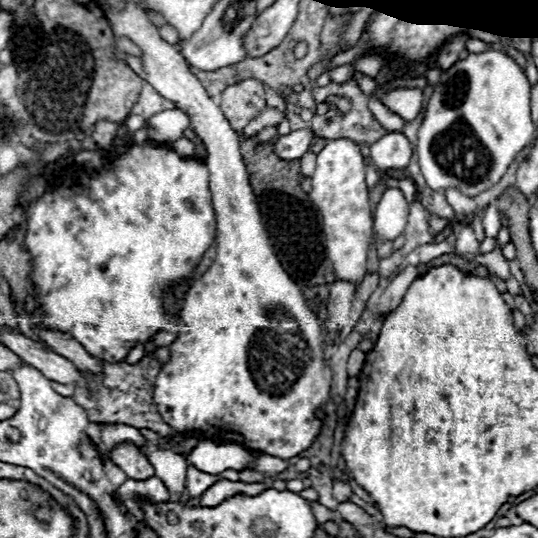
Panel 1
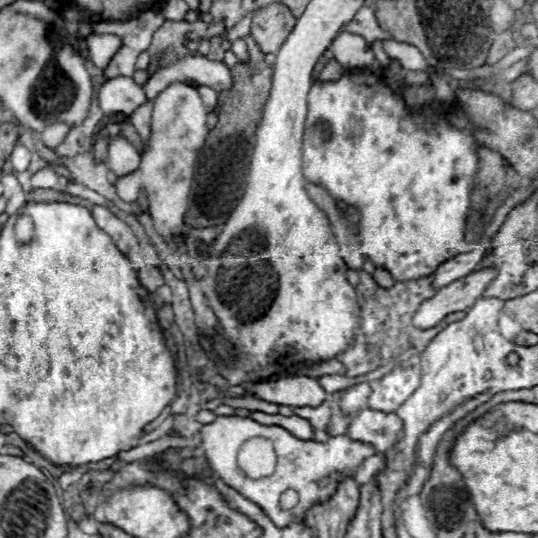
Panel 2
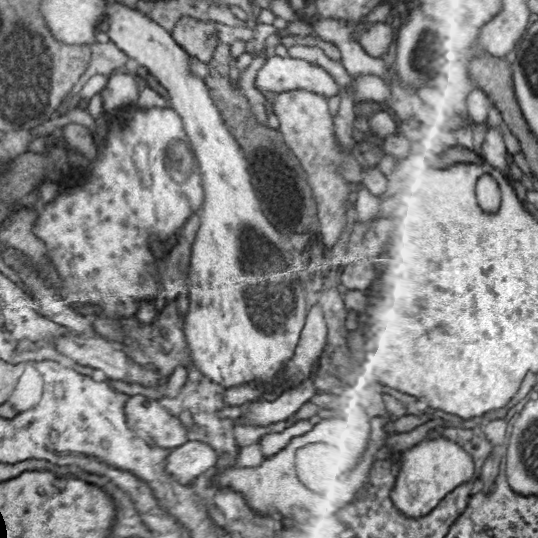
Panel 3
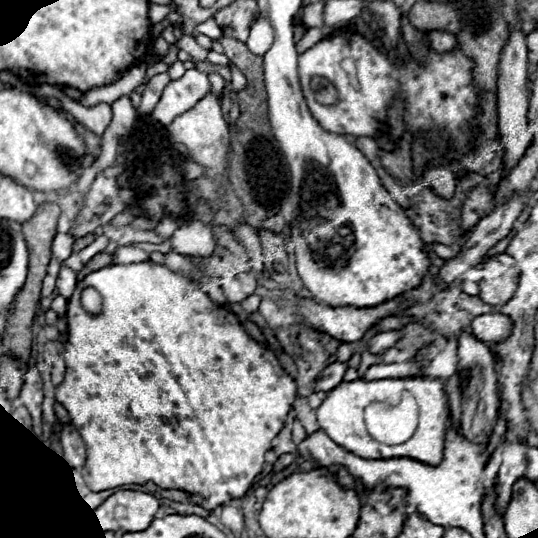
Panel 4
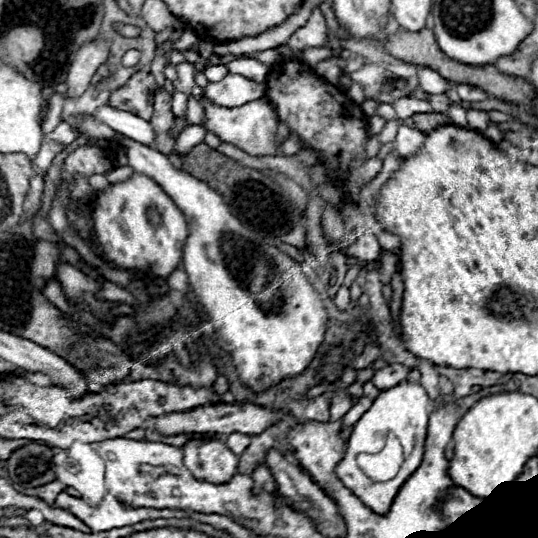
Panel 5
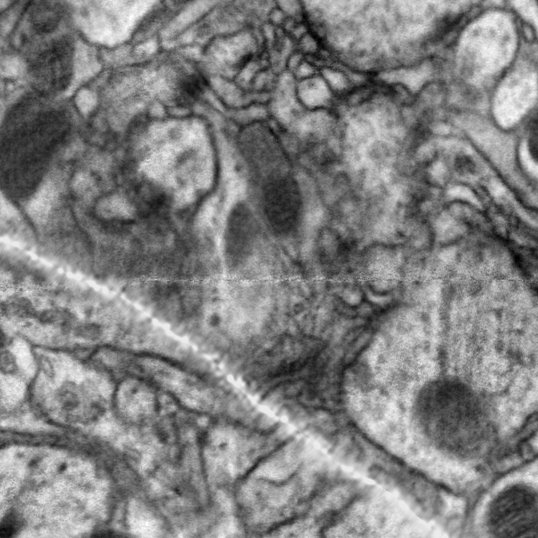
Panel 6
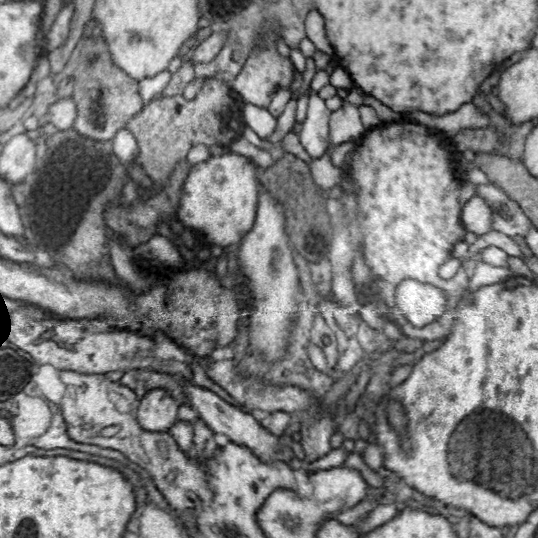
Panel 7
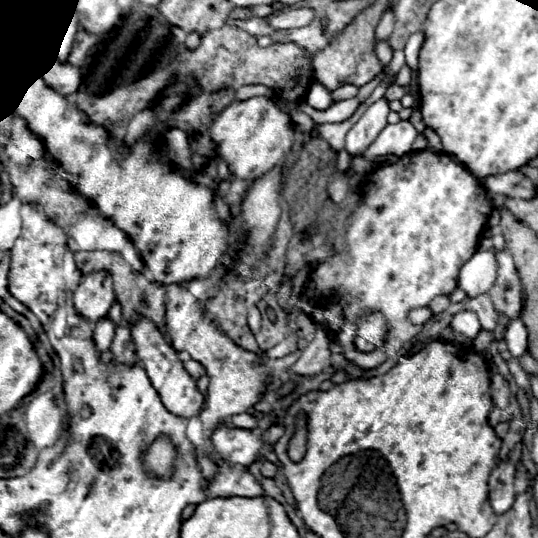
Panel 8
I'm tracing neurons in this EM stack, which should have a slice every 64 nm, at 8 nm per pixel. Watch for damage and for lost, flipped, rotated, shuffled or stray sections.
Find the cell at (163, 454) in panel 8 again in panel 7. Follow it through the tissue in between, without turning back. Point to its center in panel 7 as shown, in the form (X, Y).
(336, 490)

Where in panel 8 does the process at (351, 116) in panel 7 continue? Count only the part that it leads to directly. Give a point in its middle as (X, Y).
(398, 140)

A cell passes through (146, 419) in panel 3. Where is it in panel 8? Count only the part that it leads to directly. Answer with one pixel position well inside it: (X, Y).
(93, 299)

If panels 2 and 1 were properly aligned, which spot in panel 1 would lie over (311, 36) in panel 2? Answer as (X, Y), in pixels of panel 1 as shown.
(202, 117)

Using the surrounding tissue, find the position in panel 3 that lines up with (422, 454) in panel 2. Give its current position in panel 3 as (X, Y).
(139, 501)

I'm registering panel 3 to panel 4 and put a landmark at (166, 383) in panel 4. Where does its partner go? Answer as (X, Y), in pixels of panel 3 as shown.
(479, 293)

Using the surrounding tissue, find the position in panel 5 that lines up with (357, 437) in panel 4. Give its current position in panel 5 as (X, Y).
(413, 440)

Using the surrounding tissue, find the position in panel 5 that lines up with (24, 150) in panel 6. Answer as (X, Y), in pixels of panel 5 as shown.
(7, 288)

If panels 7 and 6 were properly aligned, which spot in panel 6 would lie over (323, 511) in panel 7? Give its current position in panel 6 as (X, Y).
(309, 472)

